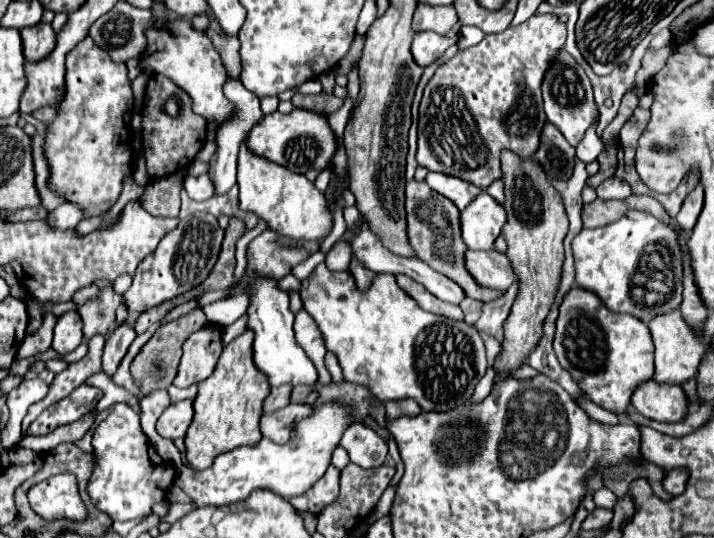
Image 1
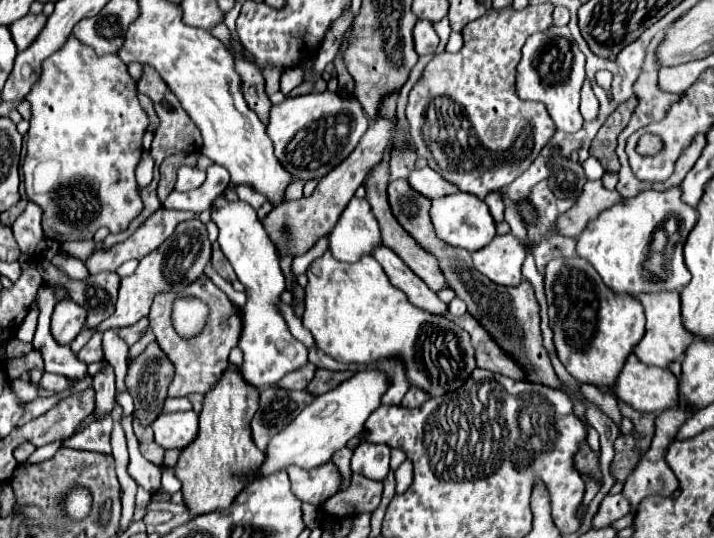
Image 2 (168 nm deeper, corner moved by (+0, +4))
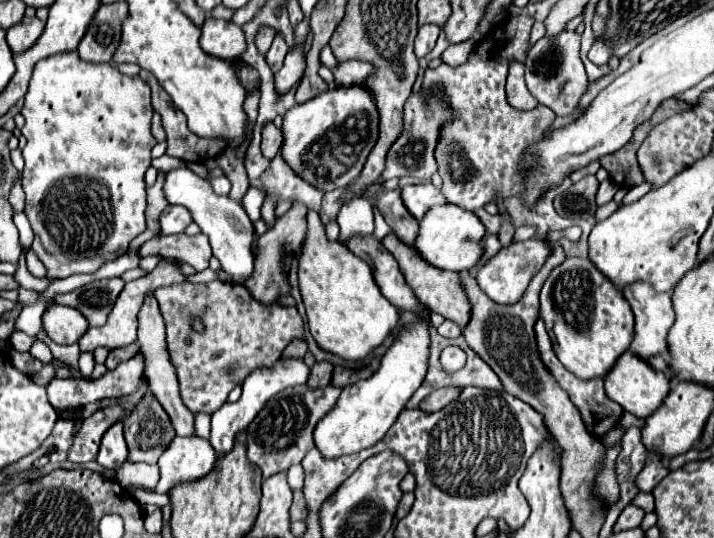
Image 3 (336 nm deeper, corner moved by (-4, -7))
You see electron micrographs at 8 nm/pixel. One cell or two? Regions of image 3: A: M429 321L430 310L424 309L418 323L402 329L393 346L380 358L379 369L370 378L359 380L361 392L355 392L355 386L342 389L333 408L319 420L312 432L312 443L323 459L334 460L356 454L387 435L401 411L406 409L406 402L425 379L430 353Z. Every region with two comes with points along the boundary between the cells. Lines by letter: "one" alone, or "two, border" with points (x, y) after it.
A: one

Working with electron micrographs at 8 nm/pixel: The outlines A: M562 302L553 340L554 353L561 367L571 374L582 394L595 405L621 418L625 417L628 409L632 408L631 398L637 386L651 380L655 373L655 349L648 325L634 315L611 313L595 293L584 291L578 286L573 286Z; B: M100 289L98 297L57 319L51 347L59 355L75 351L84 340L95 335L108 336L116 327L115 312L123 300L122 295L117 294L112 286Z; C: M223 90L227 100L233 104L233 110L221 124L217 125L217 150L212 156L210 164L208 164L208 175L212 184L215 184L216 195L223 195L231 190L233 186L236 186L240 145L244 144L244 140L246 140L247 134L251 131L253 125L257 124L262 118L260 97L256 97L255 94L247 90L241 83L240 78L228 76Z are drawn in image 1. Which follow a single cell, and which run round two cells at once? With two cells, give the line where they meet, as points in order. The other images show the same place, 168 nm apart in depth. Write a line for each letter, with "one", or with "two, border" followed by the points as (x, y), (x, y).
A: one
B: two, border (78, 310), (78, 315), (81, 319), (81, 332), (84, 339)
C: one

